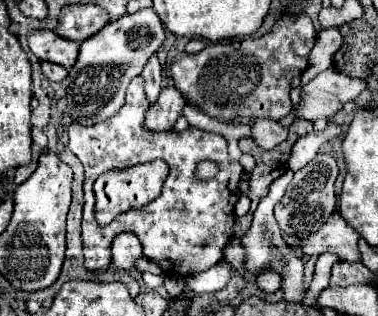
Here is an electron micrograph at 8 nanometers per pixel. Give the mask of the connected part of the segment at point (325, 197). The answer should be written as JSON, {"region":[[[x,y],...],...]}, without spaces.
{"region":[[[318,152],[314,160],[308,162],[302,170],[298,170],[292,182],[288,184],[284,198],[276,204],[274,210],[280,230],[284,230],[288,236],[308,236],[310,232],[320,230],[320,226],[336,210],[336,192],[334,192],[336,176],[338,176],[336,160],[330,154],[322,154],[322,152]]]}

